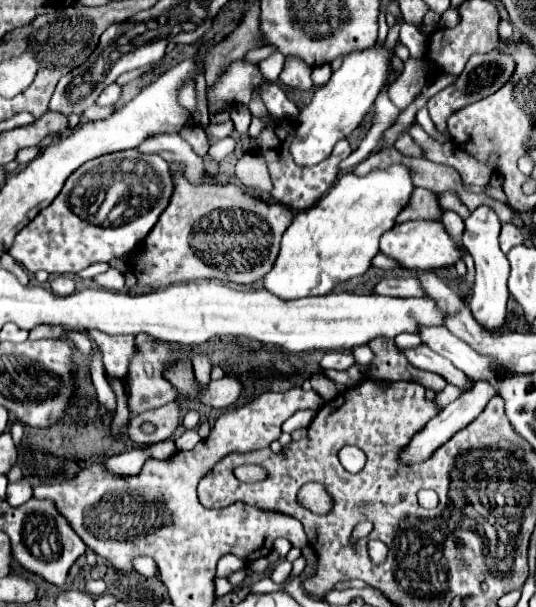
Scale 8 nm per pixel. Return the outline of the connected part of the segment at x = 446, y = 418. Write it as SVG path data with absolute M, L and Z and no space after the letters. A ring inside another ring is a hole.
M478 380L478 382L474 382L474 386L470 388L470 392L462 394L458 400L454 400L452 404L448 404L448 406L440 412L440 416L432 418L432 420L424 426L424 430L420 430L420 432L416 434L416 440L412 440L412 444L404 450L404 464L414 464L416 460L426 460L426 456L430 456L436 448L440 448L440 444L444 444L448 438L452 438L452 434L454 434L456 430L460 430L460 428L464 428L468 422L472 422L472 420L486 408L486 404L490 402L492 396L496 396L496 388L494 388L488 380Z

